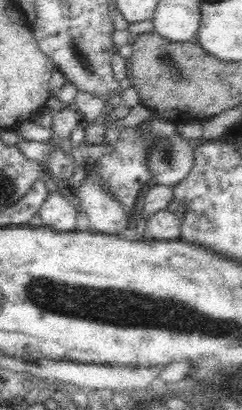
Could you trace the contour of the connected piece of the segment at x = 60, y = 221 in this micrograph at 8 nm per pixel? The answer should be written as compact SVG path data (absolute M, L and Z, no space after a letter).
M62 187L49 192L40 207L40 218L43 226L60 232L71 232L76 227L76 208L62 193Z

